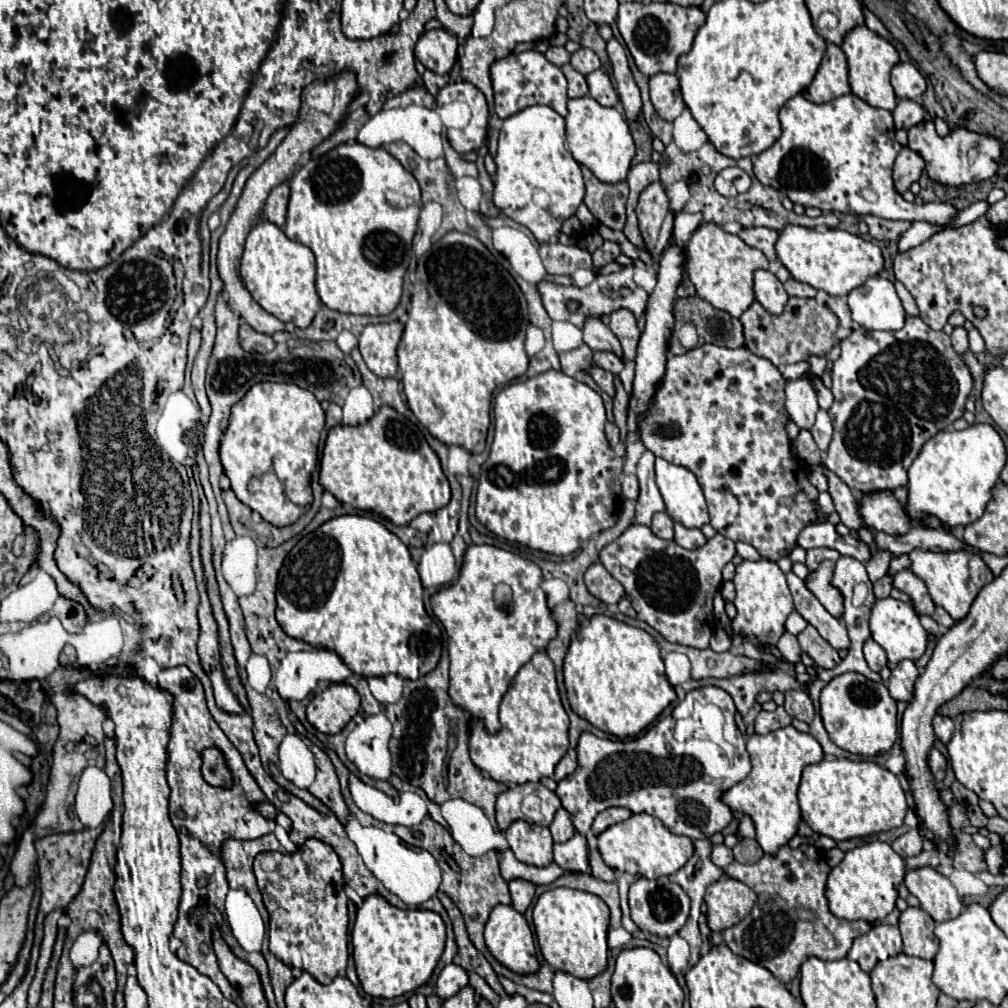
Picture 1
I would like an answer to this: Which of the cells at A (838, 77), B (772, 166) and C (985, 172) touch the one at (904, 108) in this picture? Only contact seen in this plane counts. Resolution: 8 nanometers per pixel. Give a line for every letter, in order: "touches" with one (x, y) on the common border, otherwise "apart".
A: apart
B: touches (893, 120)
C: touches (917, 123)

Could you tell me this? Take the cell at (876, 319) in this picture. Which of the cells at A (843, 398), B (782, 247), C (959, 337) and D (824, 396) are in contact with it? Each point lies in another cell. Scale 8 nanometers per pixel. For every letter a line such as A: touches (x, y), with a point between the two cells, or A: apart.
A: touches (882, 330)
B: touches (862, 284)
C: apart
D: apart

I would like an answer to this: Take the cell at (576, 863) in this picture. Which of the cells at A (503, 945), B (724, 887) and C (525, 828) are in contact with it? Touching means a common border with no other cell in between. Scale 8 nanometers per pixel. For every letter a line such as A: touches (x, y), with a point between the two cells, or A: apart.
A: apart
B: apart
C: touches (552, 851)

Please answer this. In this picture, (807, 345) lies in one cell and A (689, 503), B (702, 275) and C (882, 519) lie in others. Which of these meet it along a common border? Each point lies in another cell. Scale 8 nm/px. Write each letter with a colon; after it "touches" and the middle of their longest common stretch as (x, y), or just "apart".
A: apart
B: touches (746, 308)
C: apart

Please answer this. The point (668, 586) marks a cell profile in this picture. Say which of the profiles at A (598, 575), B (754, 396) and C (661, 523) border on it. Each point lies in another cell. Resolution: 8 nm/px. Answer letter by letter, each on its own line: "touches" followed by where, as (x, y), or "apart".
A: touches (613, 577)
B: touches (726, 536)
C: touches (659, 536)

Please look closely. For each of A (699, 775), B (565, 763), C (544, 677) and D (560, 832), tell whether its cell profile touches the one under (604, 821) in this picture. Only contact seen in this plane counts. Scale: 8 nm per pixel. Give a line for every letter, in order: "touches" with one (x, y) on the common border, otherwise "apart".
A: touches (608, 808)
B: apart
C: apart
D: apart

